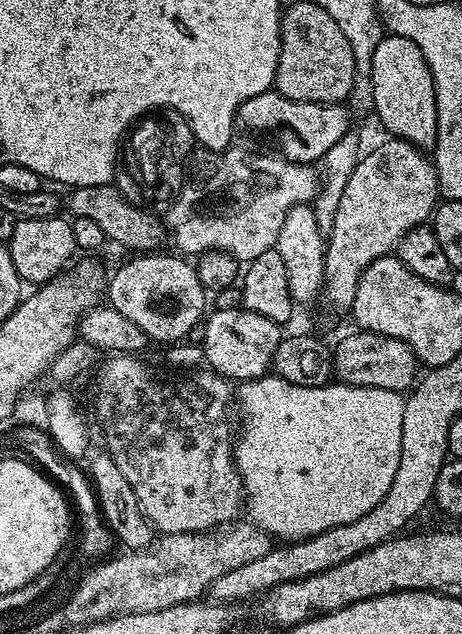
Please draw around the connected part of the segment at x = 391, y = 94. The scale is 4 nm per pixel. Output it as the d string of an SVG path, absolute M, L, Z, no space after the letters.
M384 34L371 62L373 115L383 122L388 136L403 139L418 149L434 148L437 142L435 79L413 41L400 35Z

